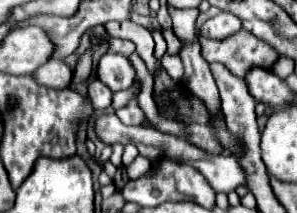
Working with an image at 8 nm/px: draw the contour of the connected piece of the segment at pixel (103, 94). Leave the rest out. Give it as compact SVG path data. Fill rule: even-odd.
M100 80L88 82L88 96L90 96L90 100L98 112L110 108L110 104L112 104L112 90L106 88L106 84L102 84Z

